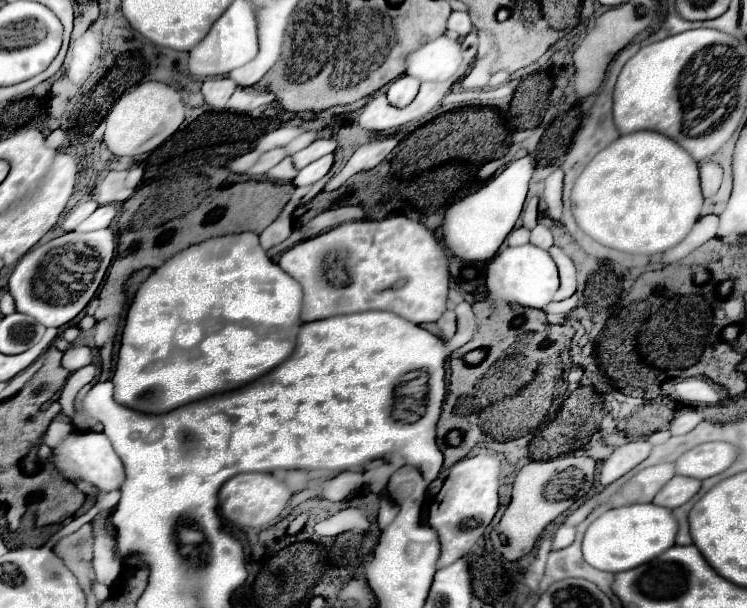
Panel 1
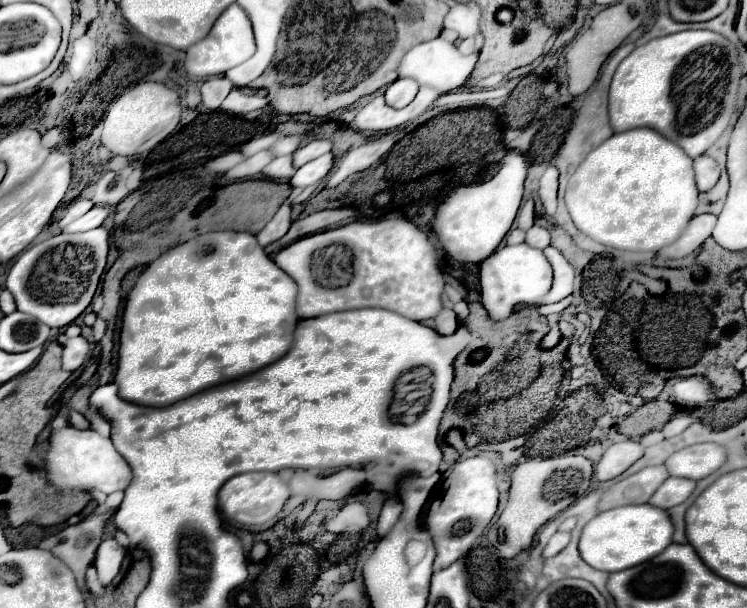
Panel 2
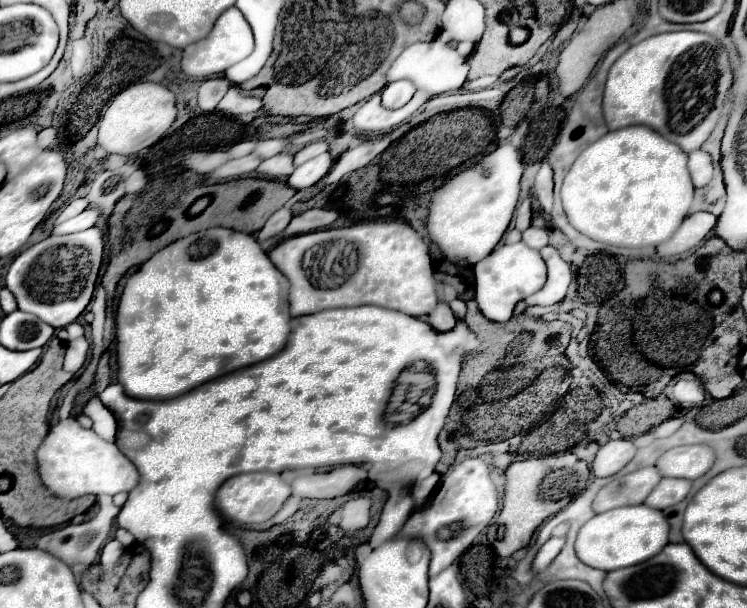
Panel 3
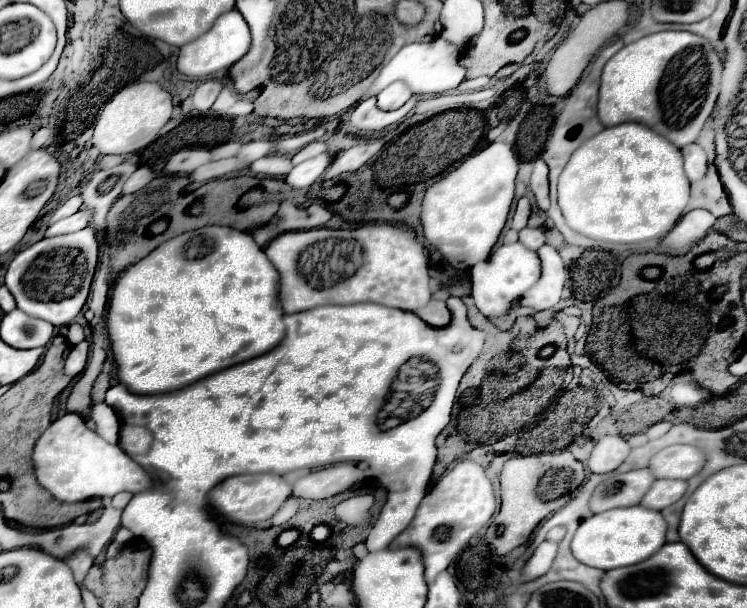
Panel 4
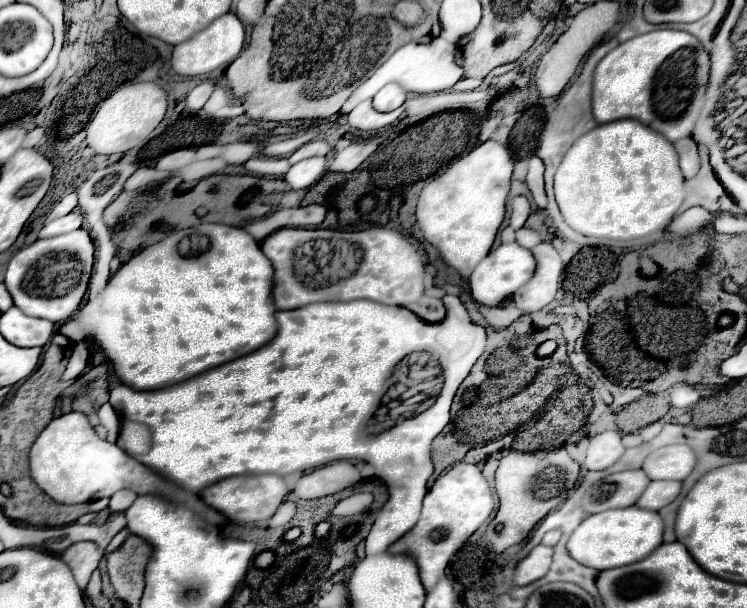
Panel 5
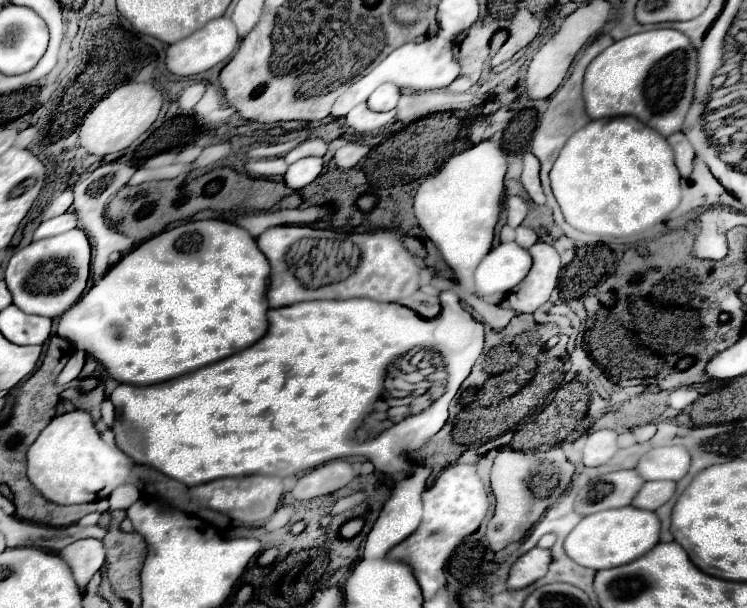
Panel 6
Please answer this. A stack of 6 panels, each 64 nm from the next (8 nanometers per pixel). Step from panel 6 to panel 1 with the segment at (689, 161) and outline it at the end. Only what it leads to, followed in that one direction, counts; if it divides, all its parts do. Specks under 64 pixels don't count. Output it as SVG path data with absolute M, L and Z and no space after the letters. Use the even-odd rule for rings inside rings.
M700 162L700 186L704 196L712 196L722 182L722 168L716 162Z

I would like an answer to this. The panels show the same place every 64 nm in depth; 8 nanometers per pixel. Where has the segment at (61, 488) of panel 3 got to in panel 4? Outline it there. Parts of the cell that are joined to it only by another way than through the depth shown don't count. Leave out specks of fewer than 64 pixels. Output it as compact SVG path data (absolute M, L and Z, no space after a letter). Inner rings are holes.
M64 414L54 420L38 438L32 460L38 484L60 502L80 502L88 498L114 496L118 492L136 494L154 484L140 464L136 464L118 444L108 444L102 436L90 430L80 414Z

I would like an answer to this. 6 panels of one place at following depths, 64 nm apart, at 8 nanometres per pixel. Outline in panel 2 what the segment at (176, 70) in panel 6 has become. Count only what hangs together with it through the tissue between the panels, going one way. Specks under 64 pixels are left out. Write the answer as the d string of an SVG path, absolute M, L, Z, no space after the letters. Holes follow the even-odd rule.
M232 4L228 10L222 12L222 16L214 22L210 34L196 42L194 46L190 46L186 50L188 58L184 60L184 68L188 72L188 76L196 78L196 76L216 76L216 74L224 74L226 70L242 64L244 60L248 60L252 54L256 52L256 44L254 44L254 34L252 34L252 24L246 16L246 12L238 6Z

